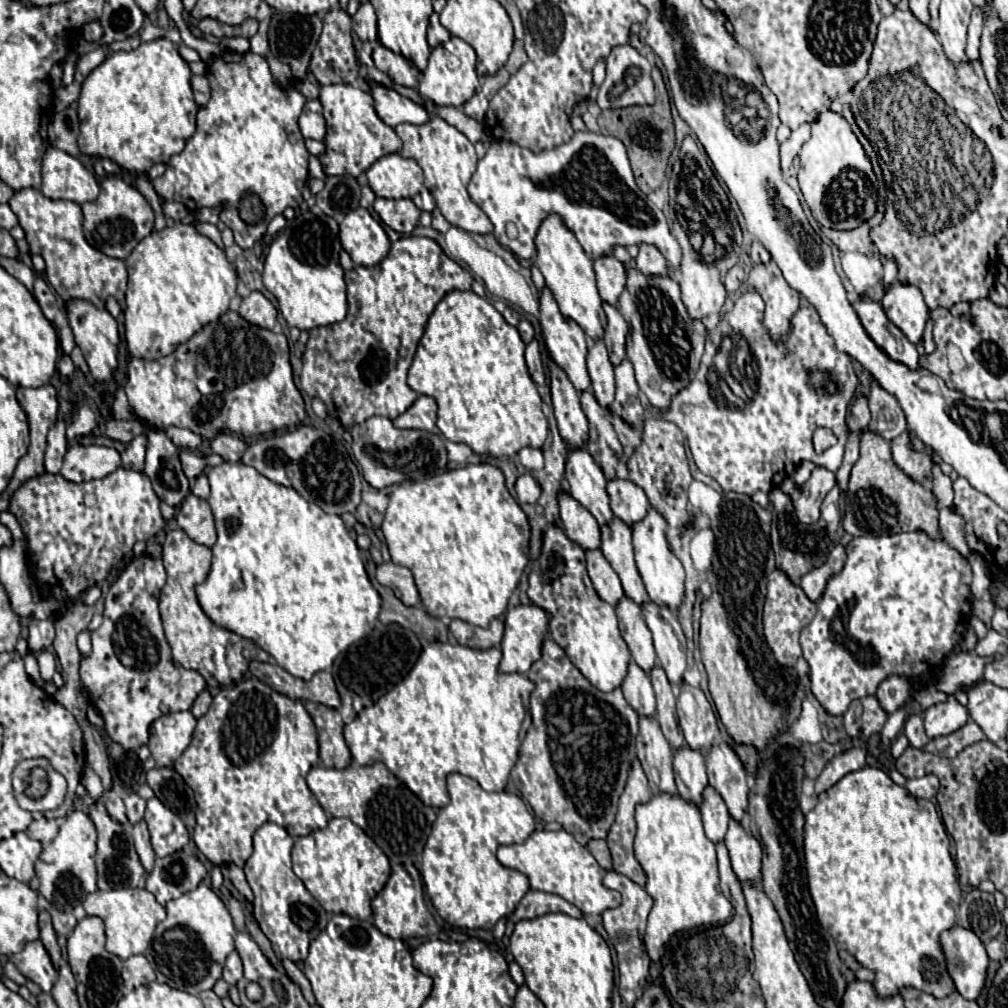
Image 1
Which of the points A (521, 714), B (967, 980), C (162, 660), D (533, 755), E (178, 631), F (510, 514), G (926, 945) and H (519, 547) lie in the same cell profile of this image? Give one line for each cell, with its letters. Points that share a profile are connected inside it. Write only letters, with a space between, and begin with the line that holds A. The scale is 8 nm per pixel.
A
B
C
D
E
F H
G

